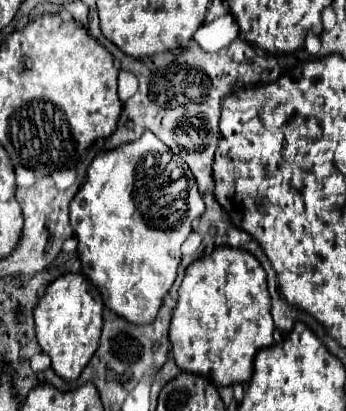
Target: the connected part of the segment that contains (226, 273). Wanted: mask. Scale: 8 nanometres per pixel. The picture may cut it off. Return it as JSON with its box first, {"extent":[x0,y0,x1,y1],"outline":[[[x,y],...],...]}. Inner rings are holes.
{"extent":[169,247,273,385],"outline":[[[215,247],[211,255],[187,267],[169,329],[179,369],[213,379],[215,385],[245,383],[253,373],[253,355],[261,347],[273,345],[273,329],[267,277],[249,251]]]}

